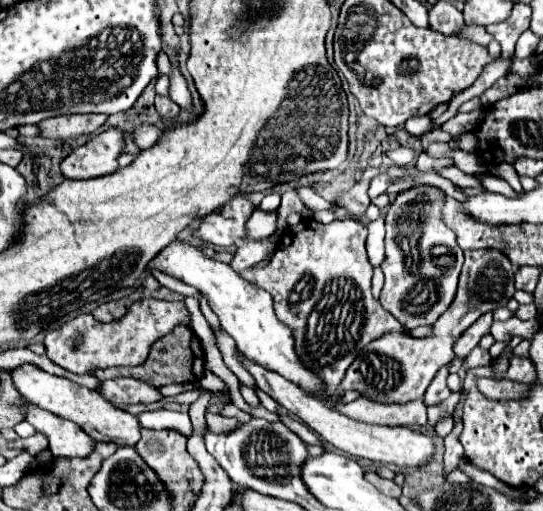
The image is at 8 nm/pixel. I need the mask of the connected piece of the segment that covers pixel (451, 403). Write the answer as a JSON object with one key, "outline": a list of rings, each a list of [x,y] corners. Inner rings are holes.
{"outline":[[[462,390],[453,392],[448,399],[437,405],[427,407],[428,421],[433,428],[435,428],[437,422],[439,422],[442,418],[452,415],[457,403],[460,400],[461,392]]]}

